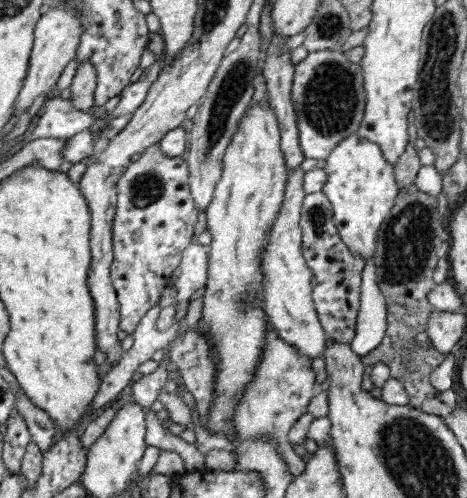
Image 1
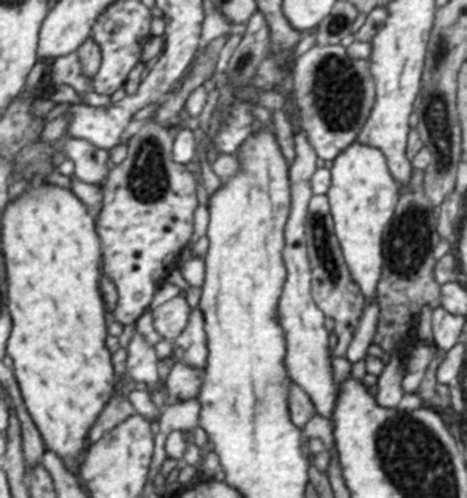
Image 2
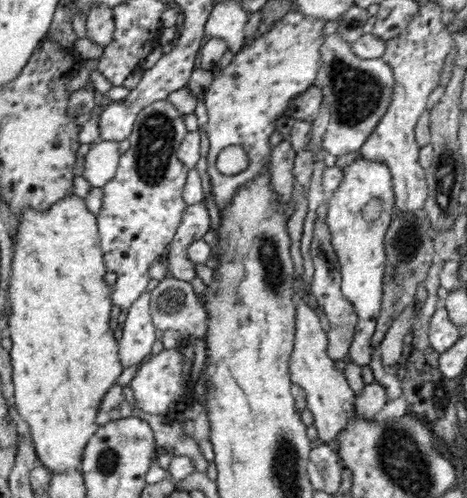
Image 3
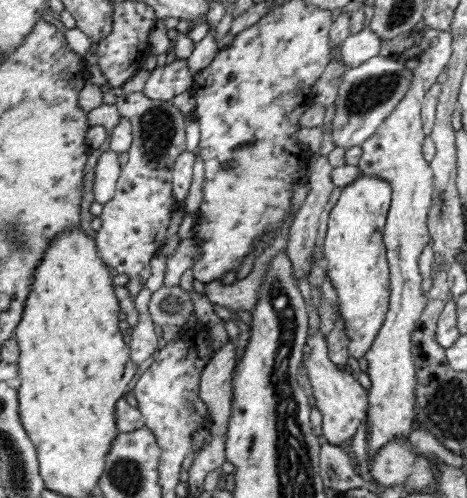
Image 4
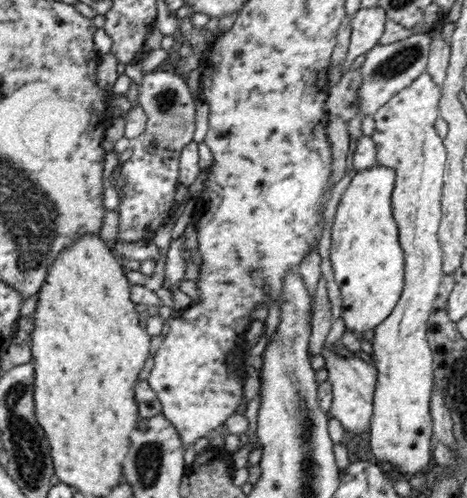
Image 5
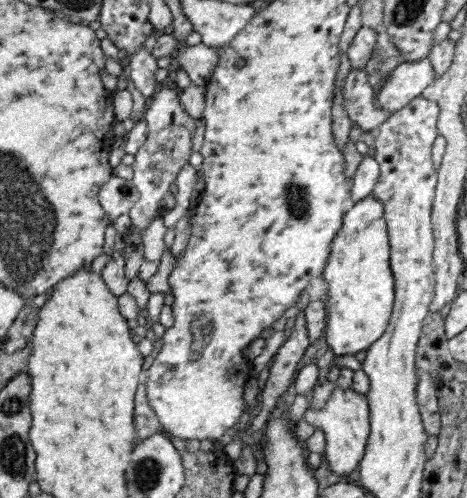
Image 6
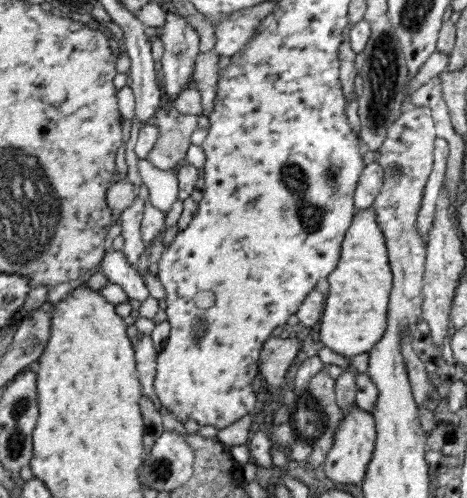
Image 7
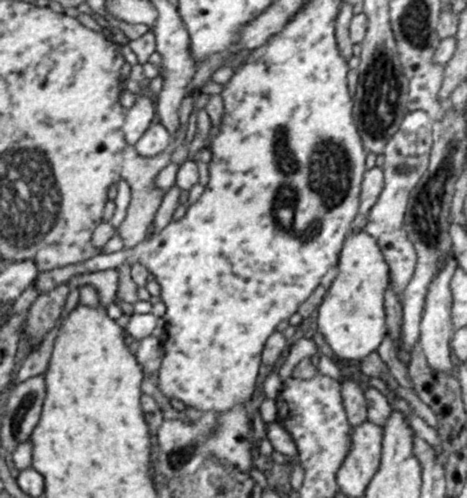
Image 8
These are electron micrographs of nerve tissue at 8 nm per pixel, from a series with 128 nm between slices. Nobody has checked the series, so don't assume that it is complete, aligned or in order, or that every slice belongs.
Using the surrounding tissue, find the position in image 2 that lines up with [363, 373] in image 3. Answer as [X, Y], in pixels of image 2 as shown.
[368, 372]

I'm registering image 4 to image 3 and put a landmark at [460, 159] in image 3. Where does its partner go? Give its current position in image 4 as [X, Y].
[457, 155]

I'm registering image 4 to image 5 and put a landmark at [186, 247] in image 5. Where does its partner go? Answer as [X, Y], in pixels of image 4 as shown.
[178, 265]

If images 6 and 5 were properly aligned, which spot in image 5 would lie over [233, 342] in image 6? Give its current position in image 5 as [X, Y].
[242, 323]

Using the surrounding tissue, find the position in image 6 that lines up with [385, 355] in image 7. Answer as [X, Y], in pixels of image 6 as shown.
[385, 355]

